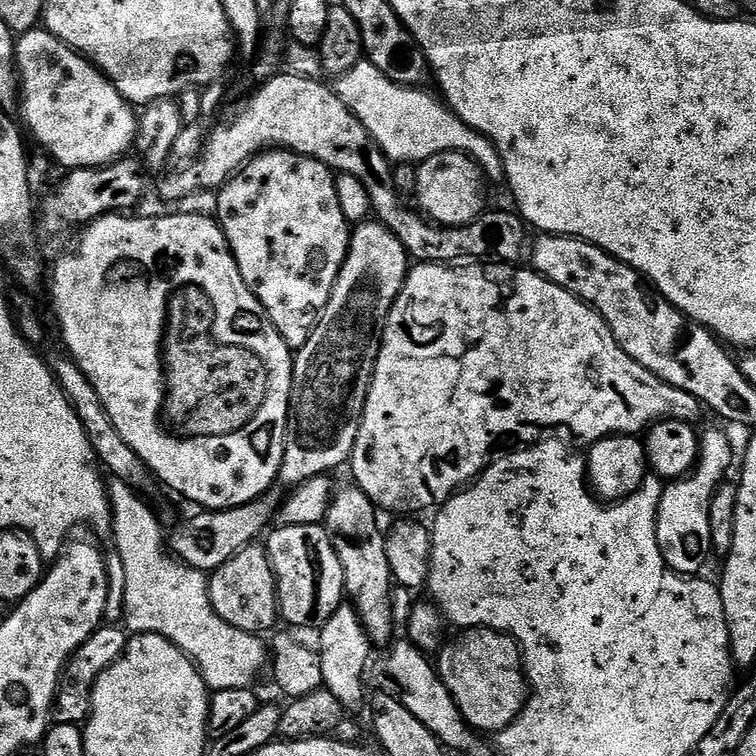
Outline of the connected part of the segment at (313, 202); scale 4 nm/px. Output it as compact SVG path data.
M268 150L222 189L224 208L228 211L228 221L225 219L222 227L232 244L242 274L293 350L300 349L312 339L318 325L325 319L332 292L353 244L353 233L348 233L350 222L338 202L336 181L333 170L318 160L300 156L291 150Z

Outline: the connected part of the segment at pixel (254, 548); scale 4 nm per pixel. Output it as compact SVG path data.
M263 543L247 544L241 552L234 554L234 558L230 558L221 568L211 573L208 589L214 610L222 618L226 618L230 626L238 626L238 630L257 634L268 631L271 633L277 627L276 620L278 624L281 619L276 575L268 557L268 549Z

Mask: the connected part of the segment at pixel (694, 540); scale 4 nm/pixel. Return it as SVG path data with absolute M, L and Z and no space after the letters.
M712 428L702 432L700 437L700 457L696 467L688 476L671 481L665 487L656 519L656 537L663 560L667 562L668 568L687 576L699 575L699 571L712 556L710 508L734 458L730 440L722 431Z

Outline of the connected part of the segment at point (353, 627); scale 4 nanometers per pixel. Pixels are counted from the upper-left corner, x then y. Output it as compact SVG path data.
M351 603L341 604L338 610L319 629L323 687L327 688L338 702L342 702L345 710L360 708L364 704L364 675L368 672L368 659L372 656L374 645L368 638L368 632L362 626L360 615Z

